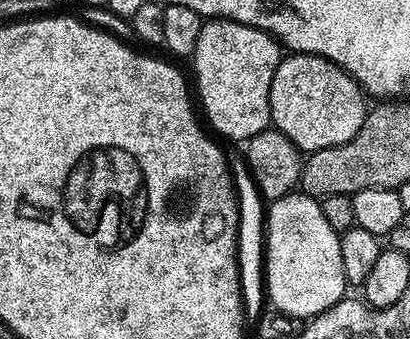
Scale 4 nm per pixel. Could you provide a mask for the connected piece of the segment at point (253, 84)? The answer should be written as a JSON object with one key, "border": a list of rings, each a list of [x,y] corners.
{"border":[[[209,18],[199,30],[199,42],[191,57],[193,72],[197,75],[195,92],[201,95],[201,104],[205,107],[205,116],[209,119],[208,127],[218,132],[218,137],[226,136],[229,140],[248,142],[252,136],[270,127],[269,95],[271,82],[275,78],[275,70],[283,59],[283,48],[272,36],[263,30],[240,24],[224,18]]]}

